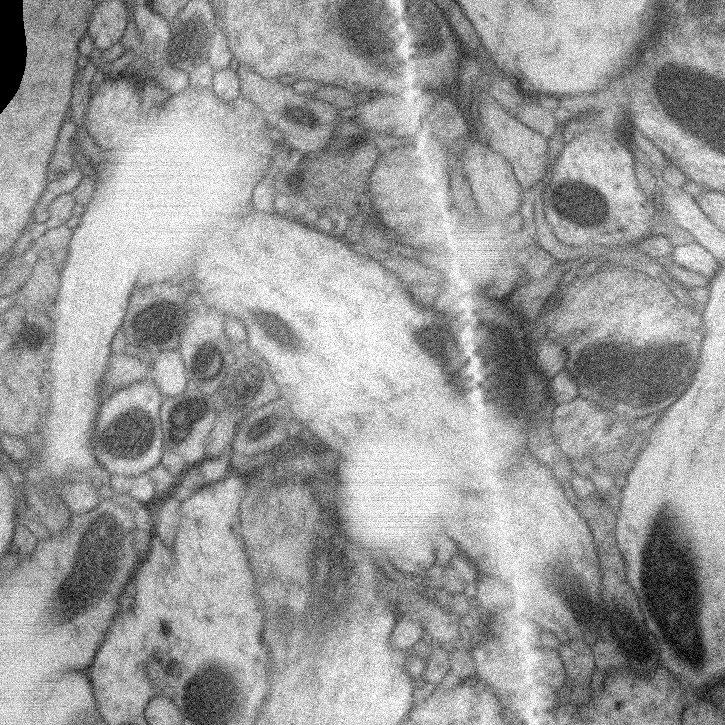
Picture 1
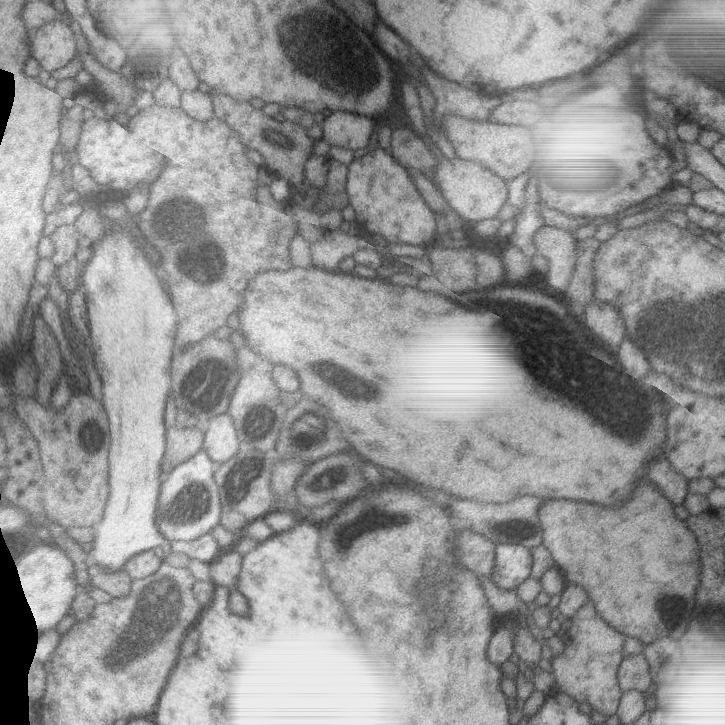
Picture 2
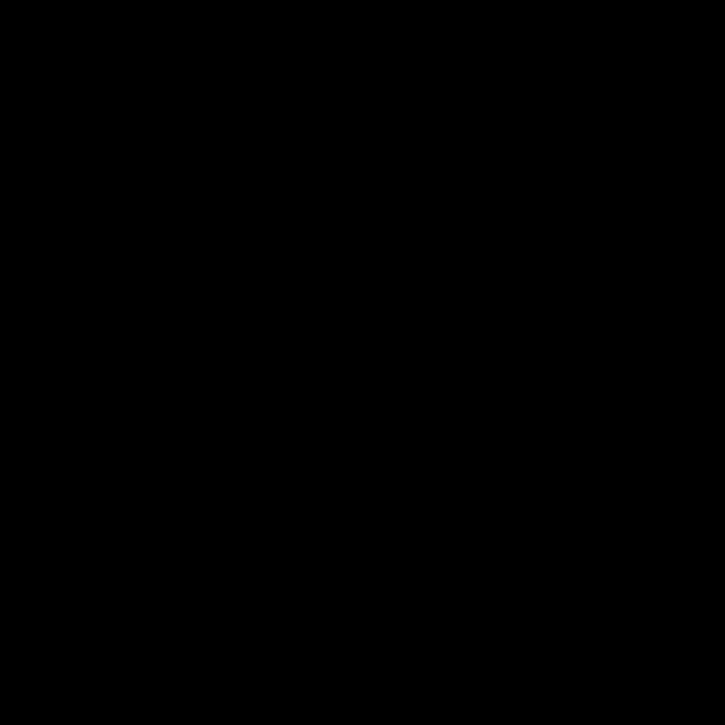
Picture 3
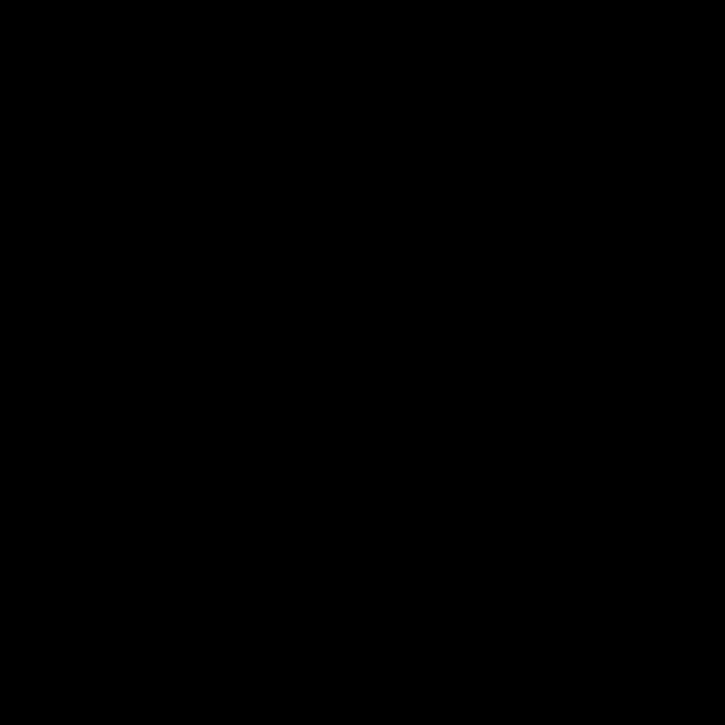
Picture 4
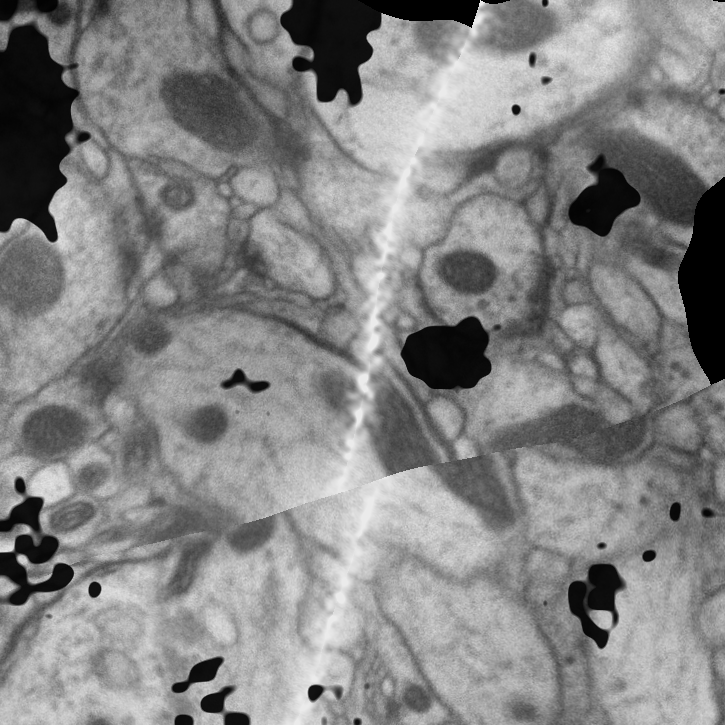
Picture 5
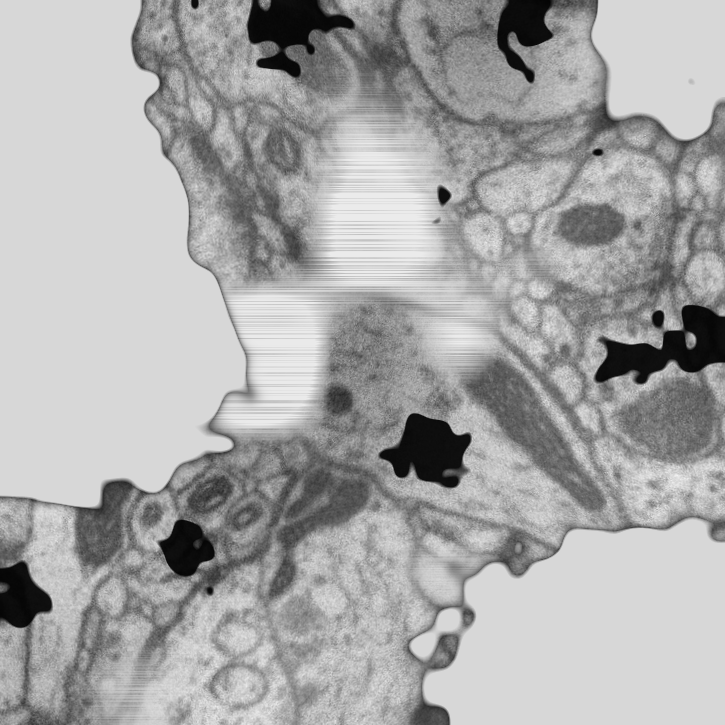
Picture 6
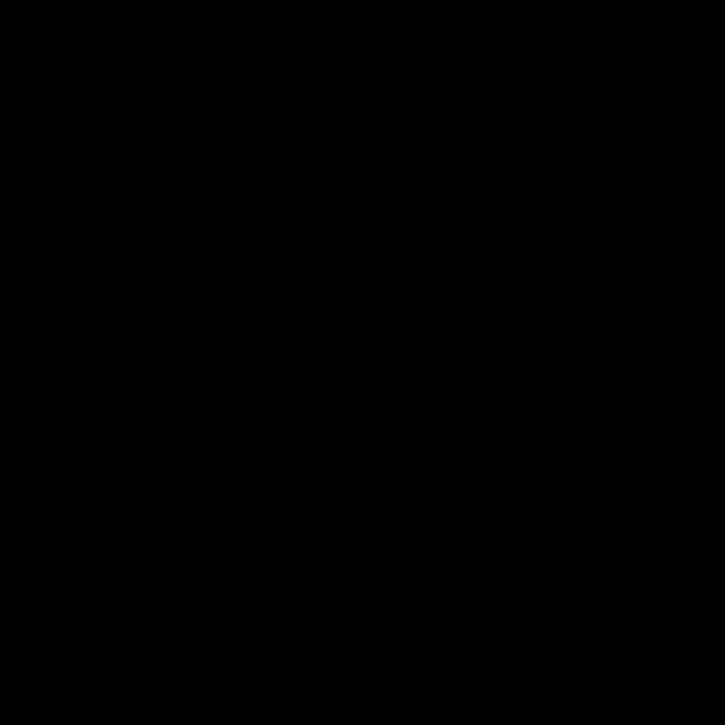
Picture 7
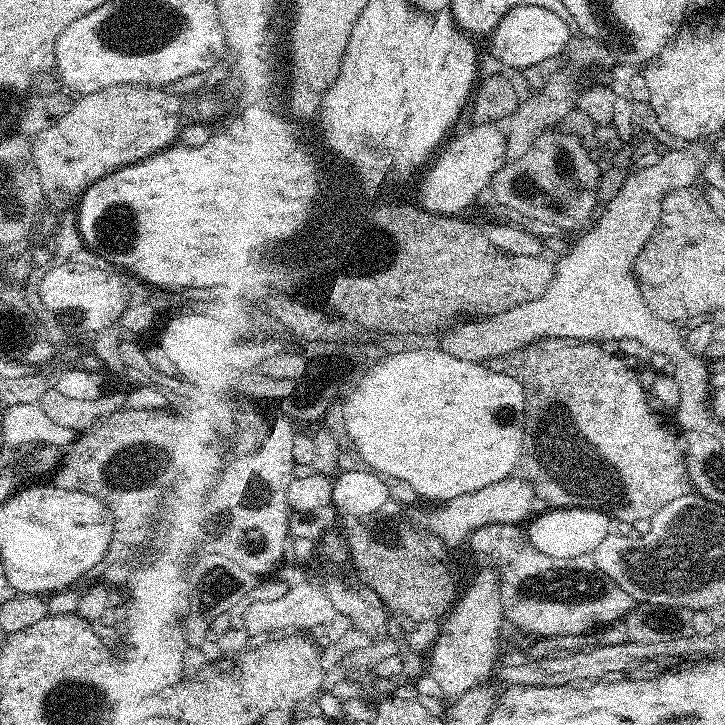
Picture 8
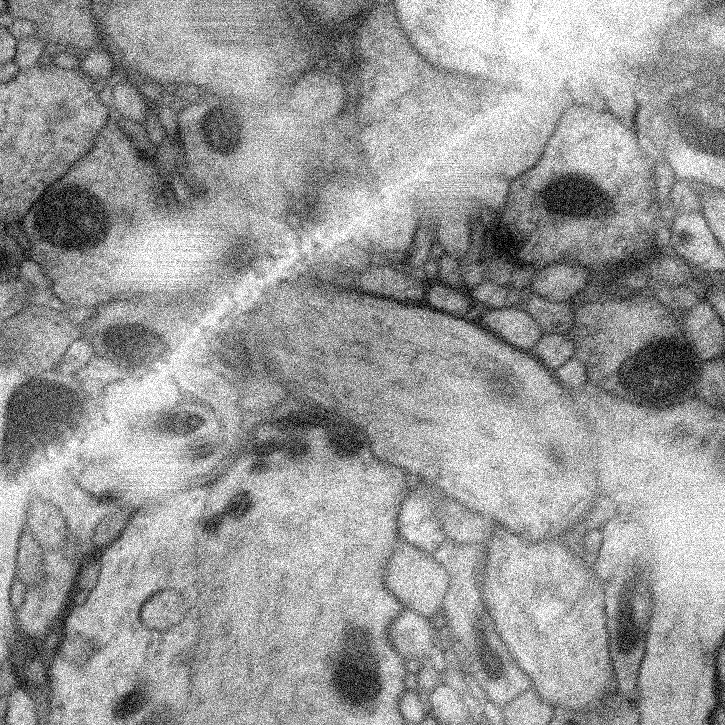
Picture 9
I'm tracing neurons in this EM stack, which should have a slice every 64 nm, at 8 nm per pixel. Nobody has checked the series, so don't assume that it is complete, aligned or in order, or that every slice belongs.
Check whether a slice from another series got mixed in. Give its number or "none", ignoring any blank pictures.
8

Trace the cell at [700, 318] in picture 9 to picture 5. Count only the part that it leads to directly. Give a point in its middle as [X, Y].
[617, 409]

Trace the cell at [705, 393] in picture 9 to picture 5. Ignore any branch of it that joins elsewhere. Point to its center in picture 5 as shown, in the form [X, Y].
[679, 428]

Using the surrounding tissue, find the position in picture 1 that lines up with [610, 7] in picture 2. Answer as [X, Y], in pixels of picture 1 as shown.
[612, 37]

